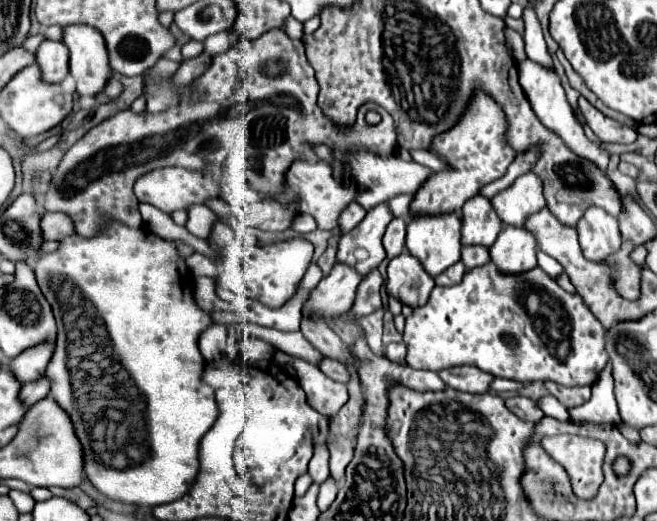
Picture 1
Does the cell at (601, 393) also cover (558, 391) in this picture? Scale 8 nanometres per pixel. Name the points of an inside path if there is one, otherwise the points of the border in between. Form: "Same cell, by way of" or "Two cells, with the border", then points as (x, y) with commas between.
Two cells, with the border (568, 407), (583, 405), (584, 403), (586, 403), (586, 401), (589, 401), (591, 397), (591, 386)

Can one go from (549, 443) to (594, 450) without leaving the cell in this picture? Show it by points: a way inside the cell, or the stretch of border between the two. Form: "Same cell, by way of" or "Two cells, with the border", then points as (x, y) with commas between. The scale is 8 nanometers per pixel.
Same cell, by way of (559, 449)

